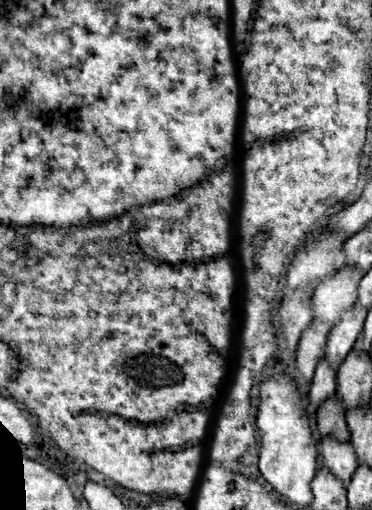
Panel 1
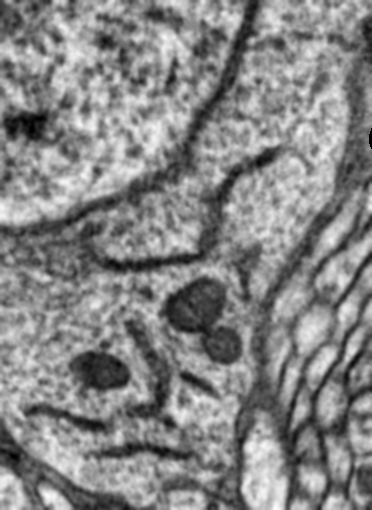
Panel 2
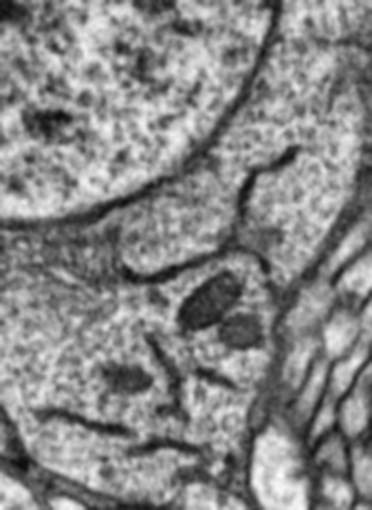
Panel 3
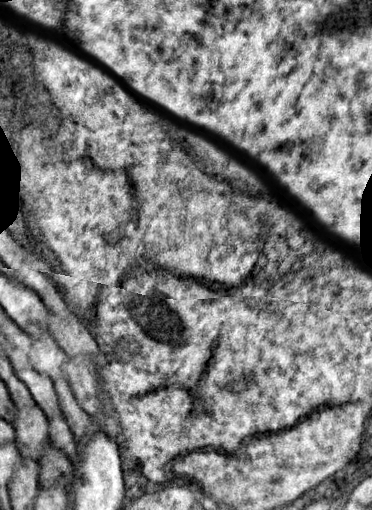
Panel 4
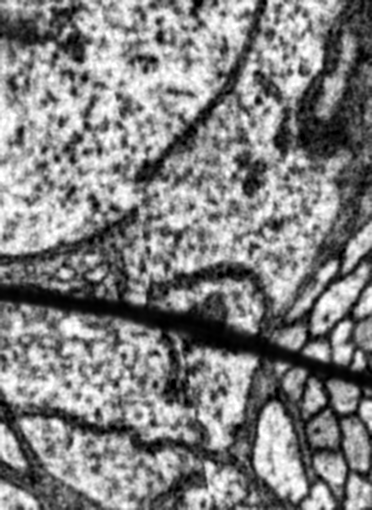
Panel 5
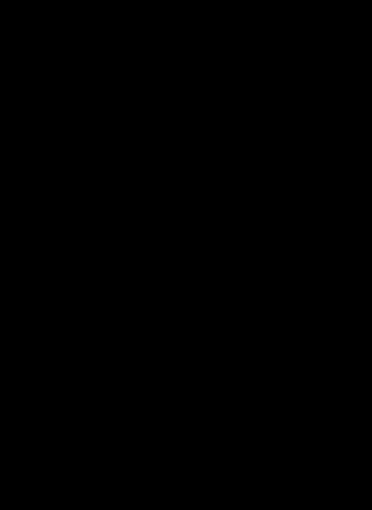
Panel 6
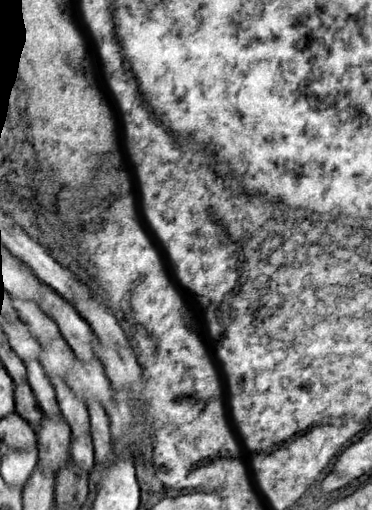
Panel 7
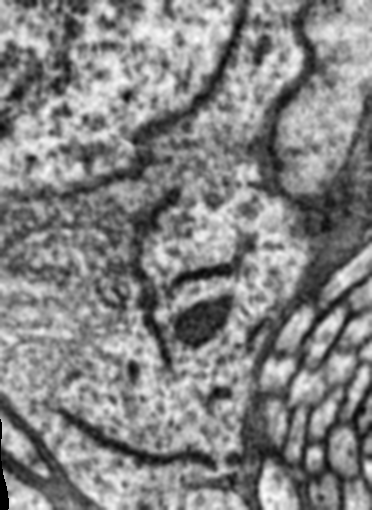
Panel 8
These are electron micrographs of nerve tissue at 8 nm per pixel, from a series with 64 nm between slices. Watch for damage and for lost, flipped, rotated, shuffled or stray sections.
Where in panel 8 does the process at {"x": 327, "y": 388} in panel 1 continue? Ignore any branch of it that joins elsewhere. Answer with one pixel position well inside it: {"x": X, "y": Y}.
{"x": 315, "y": 464}

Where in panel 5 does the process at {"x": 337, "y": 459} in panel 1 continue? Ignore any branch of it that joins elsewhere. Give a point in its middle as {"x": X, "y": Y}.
{"x": 331, "y": 466}

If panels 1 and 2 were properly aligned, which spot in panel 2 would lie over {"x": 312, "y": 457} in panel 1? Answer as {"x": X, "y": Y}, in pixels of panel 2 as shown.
{"x": 289, "y": 477}

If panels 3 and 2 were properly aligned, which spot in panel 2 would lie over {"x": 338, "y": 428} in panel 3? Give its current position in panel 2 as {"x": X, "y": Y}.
{"x": 311, "y": 425}

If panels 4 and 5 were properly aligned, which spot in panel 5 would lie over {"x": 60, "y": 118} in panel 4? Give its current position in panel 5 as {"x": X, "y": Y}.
{"x": 311, "y": 105}

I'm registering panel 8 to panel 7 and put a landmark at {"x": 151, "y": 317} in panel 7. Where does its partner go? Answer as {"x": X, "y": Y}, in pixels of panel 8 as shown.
{"x": 257, "y": 313}

